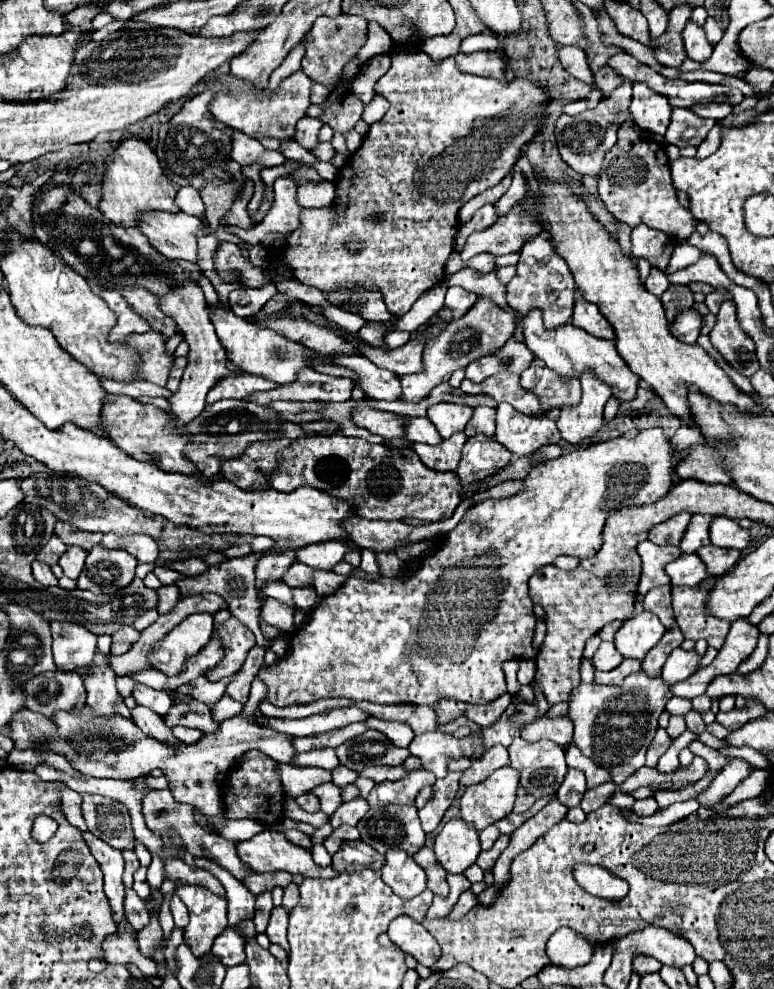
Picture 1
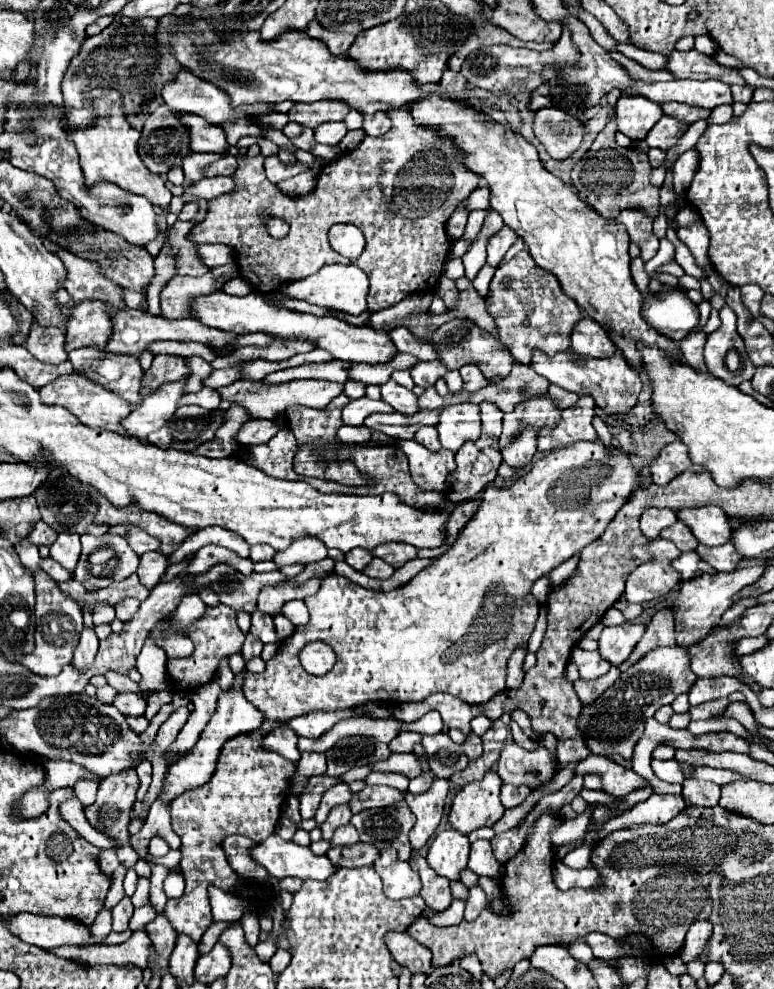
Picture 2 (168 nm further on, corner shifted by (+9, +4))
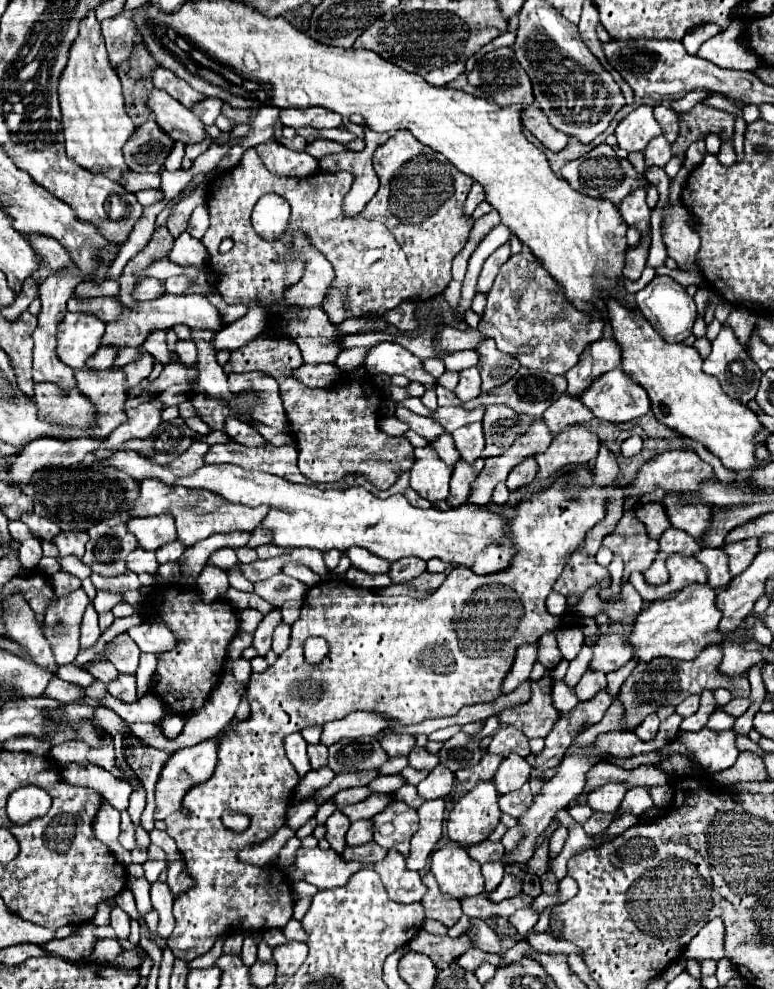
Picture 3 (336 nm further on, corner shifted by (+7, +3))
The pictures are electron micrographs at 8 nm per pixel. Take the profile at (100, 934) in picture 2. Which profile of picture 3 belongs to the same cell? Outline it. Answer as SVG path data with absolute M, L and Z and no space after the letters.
M85 923L79 927L79 931L67 939L53 939L49 943L45 943L43 947L57 955L57 957L63 957L67 961L73 961L73 963L79 963L79 961L87 961L89 955L93 953L93 947L97 943L97 937L93 935L95 933L95 925L93 923Z

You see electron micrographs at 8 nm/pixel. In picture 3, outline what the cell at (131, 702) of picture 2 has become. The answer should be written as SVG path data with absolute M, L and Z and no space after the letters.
M119 675L115 681L107 683L107 691L125 703L135 703L137 693L135 693L135 675Z

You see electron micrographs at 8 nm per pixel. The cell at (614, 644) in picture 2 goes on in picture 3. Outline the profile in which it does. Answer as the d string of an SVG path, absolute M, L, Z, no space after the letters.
M601 635L593 645L593 659L589 663L591 669L611 673L623 667L633 657L633 647L629 645L625 635Z

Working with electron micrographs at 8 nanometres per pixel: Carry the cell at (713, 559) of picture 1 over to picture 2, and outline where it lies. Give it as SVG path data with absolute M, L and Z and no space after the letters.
M727 542L723 546L715 546L715 548L709 548L709 546L703 546L699 544L697 546L697 554L707 562L711 564L717 572L731 572L733 568L737 568L737 564L745 558L743 554L739 554L733 546L733 542Z

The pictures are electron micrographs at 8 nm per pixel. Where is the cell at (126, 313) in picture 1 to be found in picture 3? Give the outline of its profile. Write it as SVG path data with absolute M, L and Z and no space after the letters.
M65 313L65 319L59 325L59 341L57 341L57 355L59 359L73 367L85 367L89 357L101 345L105 331L105 323L89 313Z

